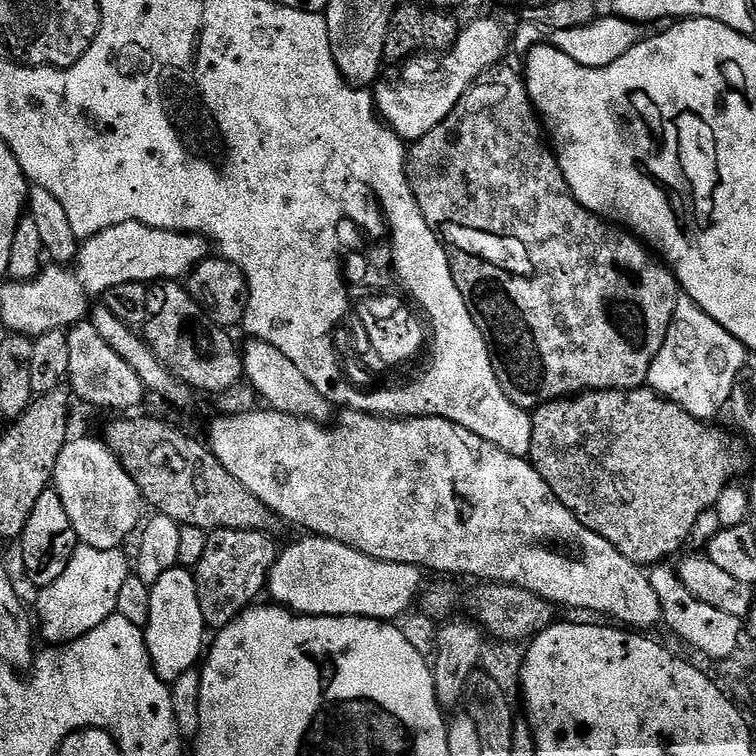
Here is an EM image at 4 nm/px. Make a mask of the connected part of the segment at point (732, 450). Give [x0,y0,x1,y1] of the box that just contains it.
[530,388,745,566]

